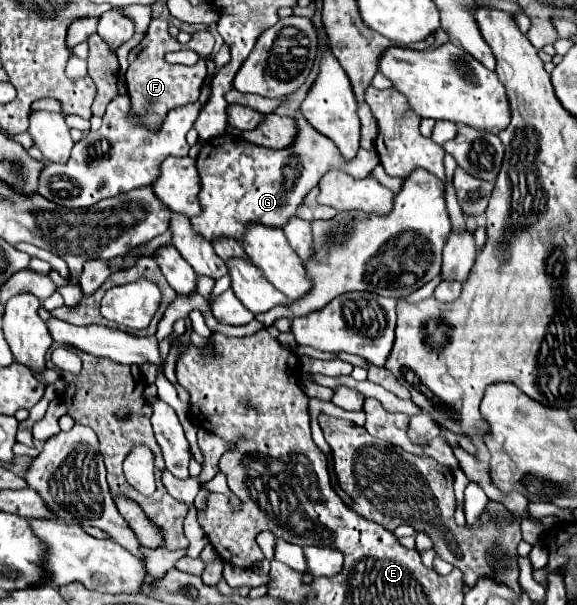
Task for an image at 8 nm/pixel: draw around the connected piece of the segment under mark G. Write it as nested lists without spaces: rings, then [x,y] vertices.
[[[297,113],[295,121],[299,127],[295,145],[281,151],[247,143],[243,141],[243,137],[229,133],[203,143],[197,157],[197,169],[201,175],[199,201],[203,213],[191,219],[195,233],[211,243],[215,241],[215,237],[235,237],[237,241],[241,241],[245,233],[243,227],[247,227],[249,223],[283,229],[283,225],[287,225],[287,221],[295,217],[295,209],[303,203],[303,197],[319,185],[323,173],[327,173],[329,169],[341,169],[353,177],[363,179],[379,165],[377,153],[367,149],[359,149],[355,159],[345,161],[331,139],[317,133],[301,117],[301,113]]]

